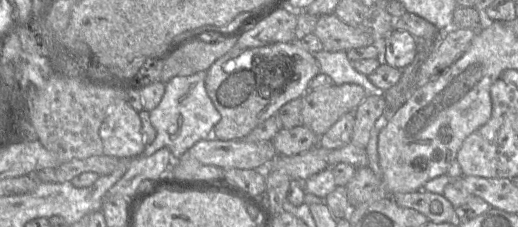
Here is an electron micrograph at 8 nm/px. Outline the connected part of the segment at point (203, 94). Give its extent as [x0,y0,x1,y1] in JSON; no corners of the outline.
[140,71,221,161]

